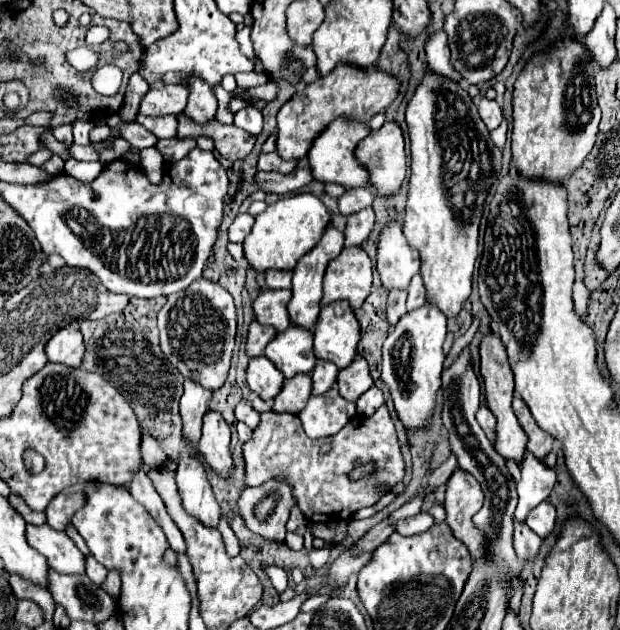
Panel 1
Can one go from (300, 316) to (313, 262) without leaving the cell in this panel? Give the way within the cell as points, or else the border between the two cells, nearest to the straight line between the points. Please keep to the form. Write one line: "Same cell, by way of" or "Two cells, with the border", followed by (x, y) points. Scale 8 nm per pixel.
Same cell, by way of (303, 310)

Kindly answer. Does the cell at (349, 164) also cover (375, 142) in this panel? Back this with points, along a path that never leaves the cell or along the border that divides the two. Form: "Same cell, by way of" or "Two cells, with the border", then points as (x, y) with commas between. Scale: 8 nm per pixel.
Two cells, with the border (370, 187), (369, 171), (365, 165), (362, 165), (360, 159), (355, 156), (355, 152), (357, 146), (372, 131)

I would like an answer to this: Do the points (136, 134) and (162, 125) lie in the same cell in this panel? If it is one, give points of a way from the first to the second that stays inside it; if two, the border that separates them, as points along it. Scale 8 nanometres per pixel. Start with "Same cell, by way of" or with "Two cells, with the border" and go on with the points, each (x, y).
Two cells, with the border (134, 121), (136, 123), (142, 124), (145, 128), (147, 128), (147, 130), (149, 130), (149, 132), (152, 132), (158, 139)

